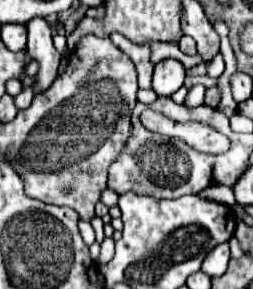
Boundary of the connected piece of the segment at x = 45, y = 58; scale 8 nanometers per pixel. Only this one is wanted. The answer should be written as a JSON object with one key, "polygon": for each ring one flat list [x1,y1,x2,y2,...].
{"polygon":[[35,17,27,25,29,39,27,39,27,55,39,63,39,71,33,83,33,93,45,93,51,83,57,77,57,69,61,63,61,55,57,53,53,39,51,39,51,27,45,19]]}

